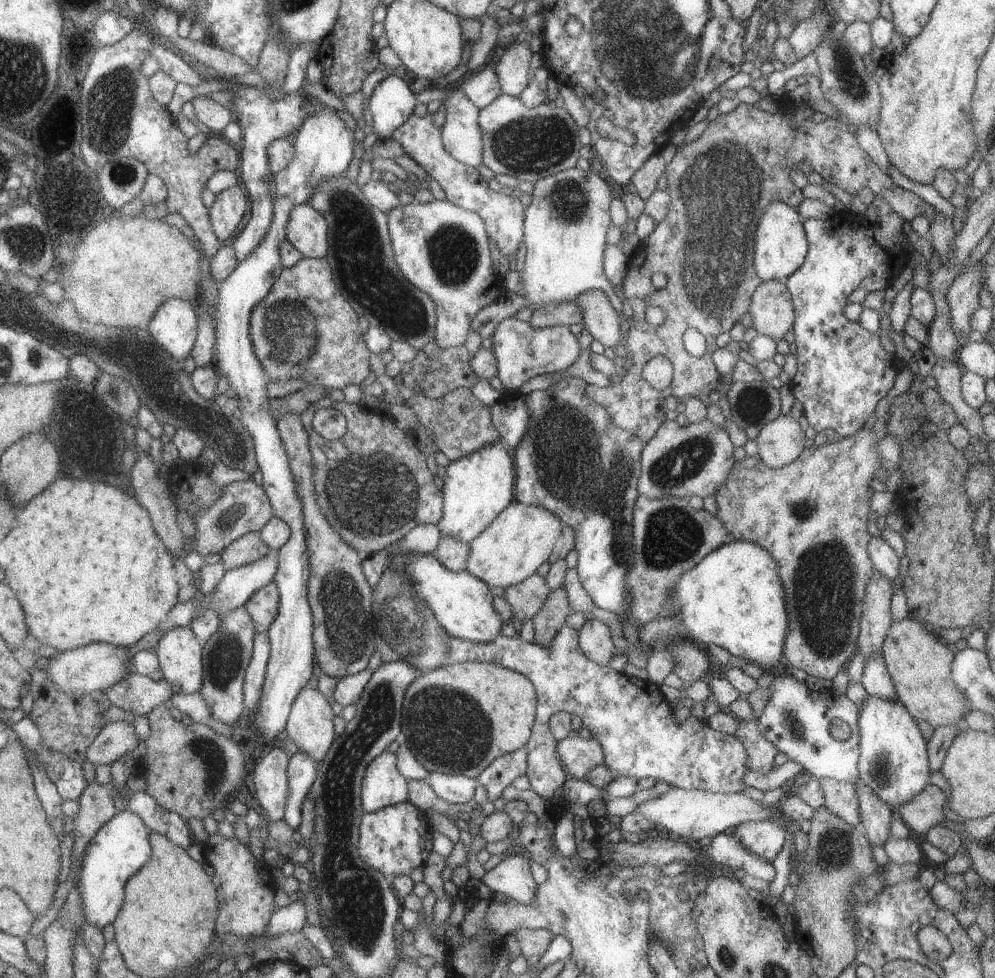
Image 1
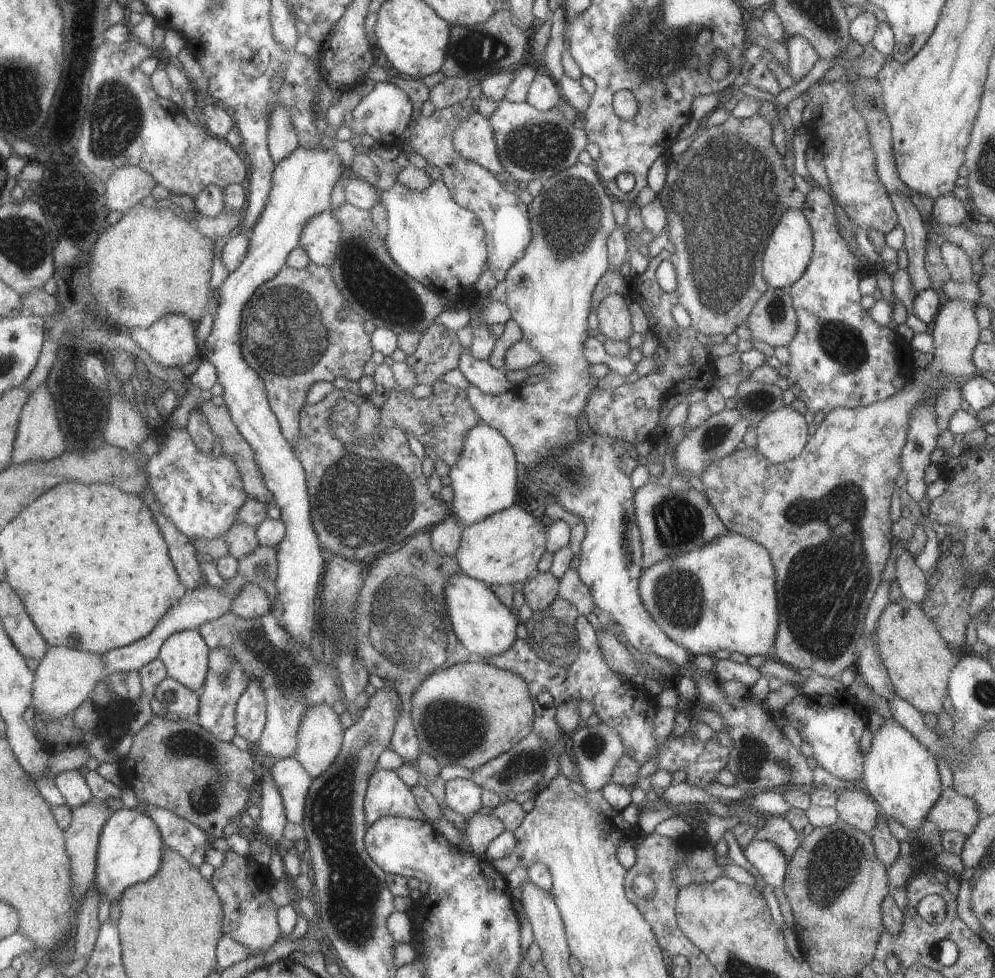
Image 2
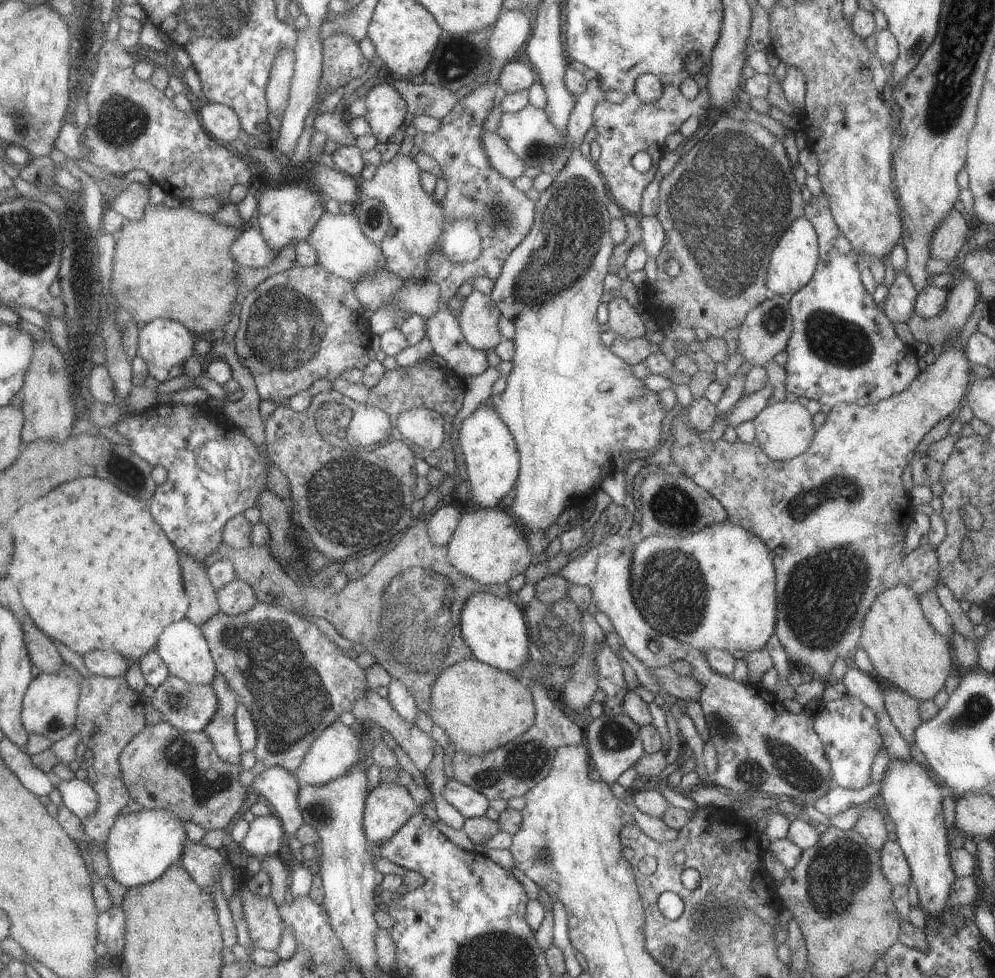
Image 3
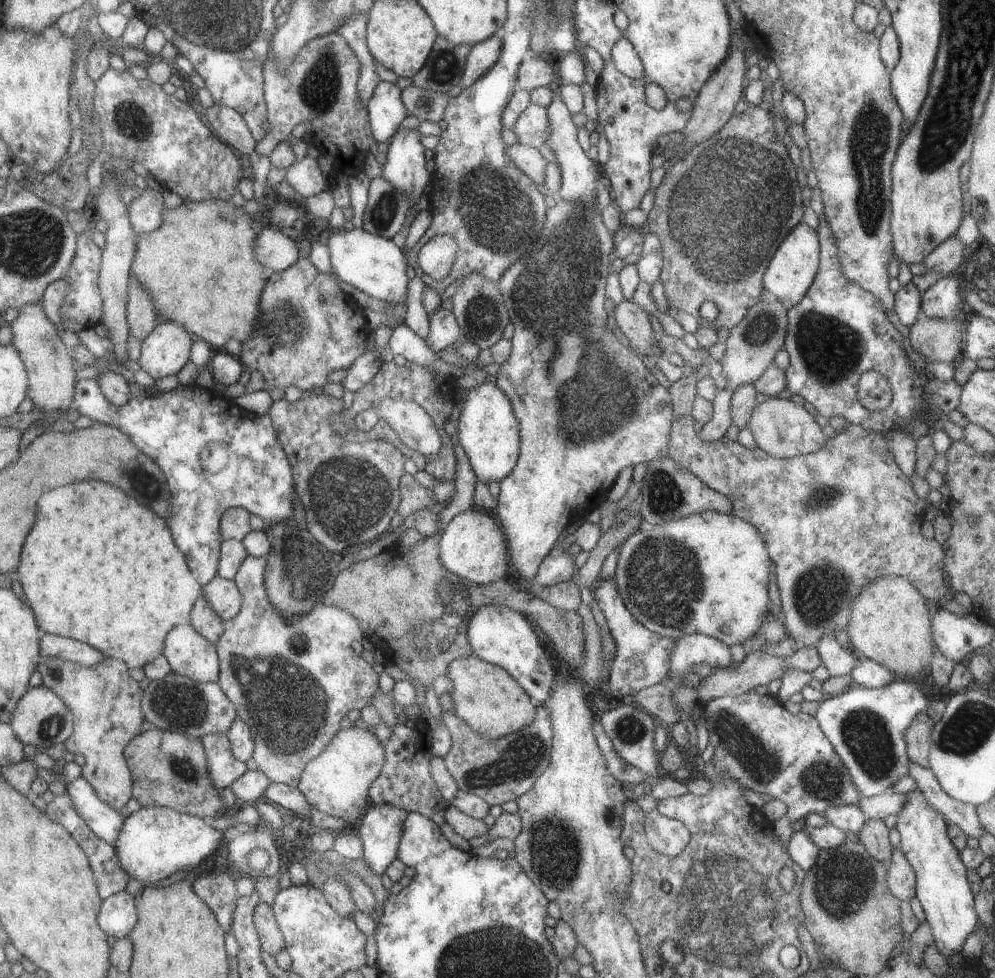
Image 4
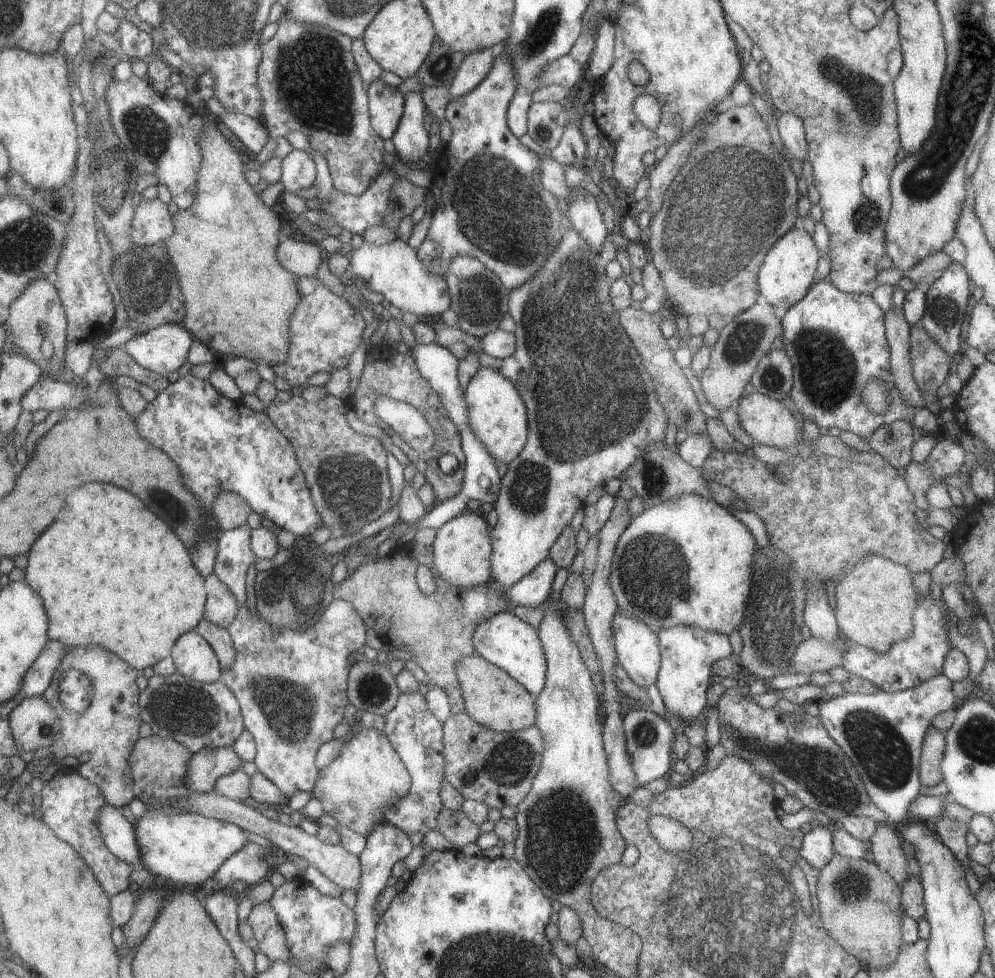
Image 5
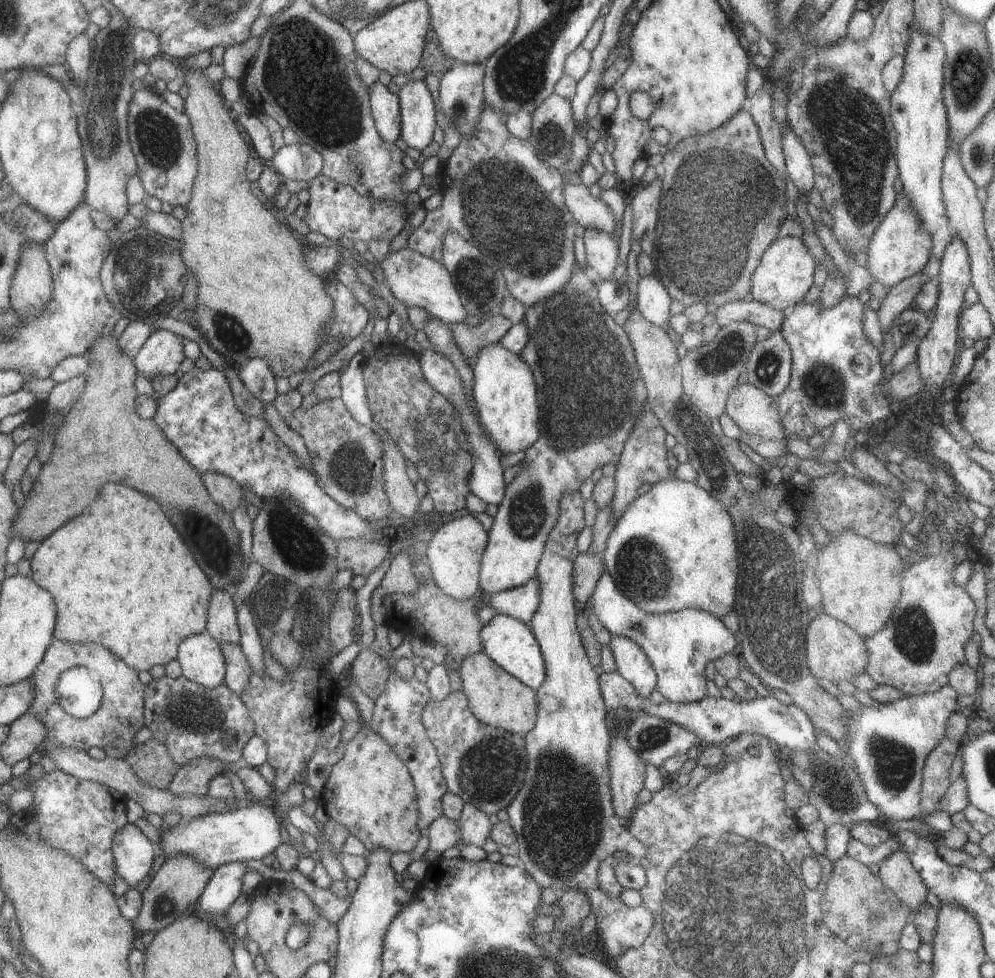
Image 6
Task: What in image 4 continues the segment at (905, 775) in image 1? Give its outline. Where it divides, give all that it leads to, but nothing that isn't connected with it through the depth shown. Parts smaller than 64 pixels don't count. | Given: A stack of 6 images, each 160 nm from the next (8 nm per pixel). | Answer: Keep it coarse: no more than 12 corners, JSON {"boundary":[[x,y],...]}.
{"boundary":[[920,789],[894,826],[933,944],[947,960],[976,927],[967,870]]}

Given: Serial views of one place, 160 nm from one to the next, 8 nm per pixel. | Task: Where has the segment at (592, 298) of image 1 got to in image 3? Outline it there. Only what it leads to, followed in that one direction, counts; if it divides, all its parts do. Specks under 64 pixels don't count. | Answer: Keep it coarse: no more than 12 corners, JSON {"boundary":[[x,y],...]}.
{"boundary":[[627,299],[606,302],[605,323],[621,338],[639,338],[644,322]]}

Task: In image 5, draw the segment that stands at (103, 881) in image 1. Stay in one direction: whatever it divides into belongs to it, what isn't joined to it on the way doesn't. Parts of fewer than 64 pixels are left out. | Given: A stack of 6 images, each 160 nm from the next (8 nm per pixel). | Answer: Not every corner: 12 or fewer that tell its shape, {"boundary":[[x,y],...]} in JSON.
{"boundary":[[146,809],[140,864],[171,885],[202,884],[247,841],[238,826]]}

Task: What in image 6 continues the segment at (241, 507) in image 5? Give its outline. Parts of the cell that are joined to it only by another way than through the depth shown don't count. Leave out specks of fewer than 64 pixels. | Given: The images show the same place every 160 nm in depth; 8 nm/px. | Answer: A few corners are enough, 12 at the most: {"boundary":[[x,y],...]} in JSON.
{"boundary":[[217,473],[200,479],[209,498],[227,514],[244,504],[243,489]]}

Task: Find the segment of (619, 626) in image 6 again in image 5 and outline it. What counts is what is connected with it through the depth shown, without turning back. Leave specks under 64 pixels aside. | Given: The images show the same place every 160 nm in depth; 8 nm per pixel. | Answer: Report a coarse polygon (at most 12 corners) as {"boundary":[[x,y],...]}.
{"boundary":[[693,625],[656,631],[655,686],[667,713],[695,721],[728,637]]}

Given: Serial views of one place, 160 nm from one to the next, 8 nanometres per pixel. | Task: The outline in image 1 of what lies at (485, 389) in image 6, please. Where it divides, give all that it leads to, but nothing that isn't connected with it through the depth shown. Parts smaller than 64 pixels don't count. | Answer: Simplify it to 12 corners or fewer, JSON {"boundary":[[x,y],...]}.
{"boundary":[[501,440],[446,467],[440,536],[468,544],[512,502]]}

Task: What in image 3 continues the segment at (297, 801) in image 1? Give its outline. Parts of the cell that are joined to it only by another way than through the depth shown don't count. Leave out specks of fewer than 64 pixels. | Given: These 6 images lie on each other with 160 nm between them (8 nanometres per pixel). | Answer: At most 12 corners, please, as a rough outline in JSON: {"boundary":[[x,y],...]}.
{"boundary":[[265,768],[249,787],[272,807],[286,837],[303,824],[294,772]]}

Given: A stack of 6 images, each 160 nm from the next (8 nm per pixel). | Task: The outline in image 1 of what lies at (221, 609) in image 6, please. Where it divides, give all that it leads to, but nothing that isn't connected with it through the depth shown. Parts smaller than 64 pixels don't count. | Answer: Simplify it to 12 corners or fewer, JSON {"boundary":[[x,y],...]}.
{"boundary":[[275,584],[259,588],[243,608],[254,625],[267,629],[277,616]]}

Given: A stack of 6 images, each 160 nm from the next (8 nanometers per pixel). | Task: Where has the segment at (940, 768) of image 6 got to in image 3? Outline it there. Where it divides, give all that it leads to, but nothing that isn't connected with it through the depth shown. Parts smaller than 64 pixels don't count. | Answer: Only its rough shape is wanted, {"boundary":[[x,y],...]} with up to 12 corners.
{"boundary":[[887,682],[880,686],[890,721],[906,743],[922,722],[918,700]]}

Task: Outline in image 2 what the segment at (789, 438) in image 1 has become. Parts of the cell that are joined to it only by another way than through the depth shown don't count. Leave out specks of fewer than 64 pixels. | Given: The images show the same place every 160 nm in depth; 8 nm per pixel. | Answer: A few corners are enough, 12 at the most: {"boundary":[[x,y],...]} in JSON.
{"boundary":[[791,406],[767,412],[755,448],[772,464],[796,458],[809,438]]}

